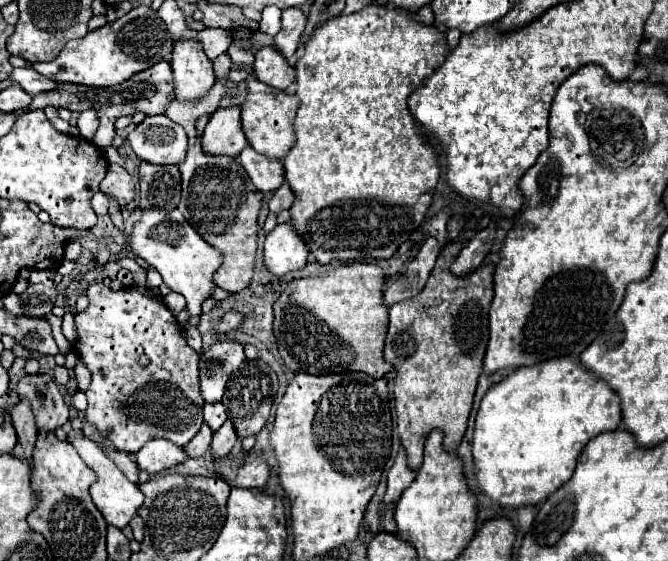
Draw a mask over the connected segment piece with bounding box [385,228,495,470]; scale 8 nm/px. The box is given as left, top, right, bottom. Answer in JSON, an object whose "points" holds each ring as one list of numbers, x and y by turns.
{"points":[[469,228,461,234,457,242,449,242,429,276,427,286,409,302,397,302,389,308,389,332,385,342,385,360,395,366,397,378,394,381,393,396,396,409,396,422,401,444,409,456,409,468,417,470,423,460,423,444,433,428,445,432,443,448,453,452,465,430,473,406,473,396,477,388,477,378,483,370,483,354,489,340,489,304,493,300,493,272,495,264,483,264,467,276,451,274,451,264,465,248,465,244,477,234,479,228]]}

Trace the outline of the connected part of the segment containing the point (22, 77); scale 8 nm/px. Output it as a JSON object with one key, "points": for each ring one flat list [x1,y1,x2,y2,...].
{"points":[[25,66,25,68,15,68,13,74,9,76,9,80,11,80,13,84,21,84,23,90,29,92,29,94,33,94,33,96,35,96,37,92,51,92,53,88,57,88,57,82,53,82,53,80,37,74,37,72,35,72,33,68,29,68,29,66]]}

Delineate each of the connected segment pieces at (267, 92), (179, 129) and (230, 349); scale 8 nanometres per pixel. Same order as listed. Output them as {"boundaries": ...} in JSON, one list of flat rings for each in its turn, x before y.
{"boundaries":[[[253,76,247,78,249,94,245,102,241,104,241,122,243,122,243,132,249,140,249,144,263,156,267,158,277,158,283,160,293,148,293,116,297,114,297,98,293,94,285,94,283,90,269,88,267,84,255,80]],[[165,114,147,116,127,140,141,160,153,164,181,164,187,156,187,134,183,126]],[[235,340,217,342,203,352,199,368,201,368,201,394,205,402,213,404,221,400,229,374,237,366,241,366,243,360,245,360,243,344]]]}

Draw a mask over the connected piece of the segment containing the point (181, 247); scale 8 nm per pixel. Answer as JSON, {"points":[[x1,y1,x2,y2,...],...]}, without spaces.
{"points":[[175,208,171,212,167,210,145,210,141,216,141,222,135,224,133,234,129,236,129,244,133,248,133,252,143,258,149,266,155,266,157,272,163,276,163,282,177,294,183,294,187,300,187,310,191,316,199,316,201,314,201,304,213,294,215,290,215,280,213,274,217,272,217,268,221,266,221,252,217,252,217,248,213,248,211,244,207,244,195,230,193,226,183,218,183,214]]}

